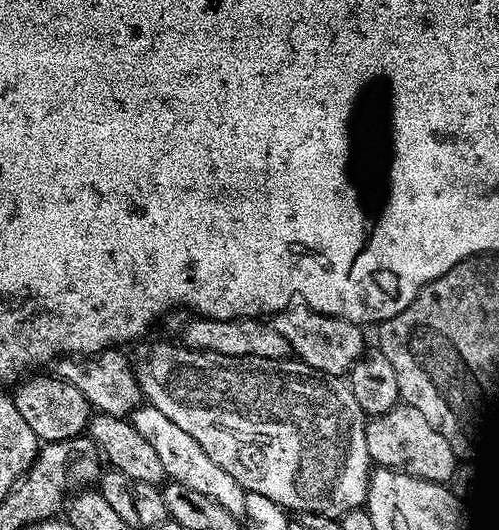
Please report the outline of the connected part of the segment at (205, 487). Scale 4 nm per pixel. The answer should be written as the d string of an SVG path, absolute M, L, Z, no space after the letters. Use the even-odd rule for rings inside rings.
M145 402L133 409L131 421L134 428L147 438L148 445L159 454L163 470L170 481L179 483L191 491L198 491L199 494L213 497L227 509L237 510L242 507L243 489L234 482L231 474L227 474L227 470L222 470L218 464L211 462L211 458L203 454L203 448L191 438L191 434L179 430L179 426L175 426L175 422L167 418L167 414L162 414L160 410L155 410L155 406Z

